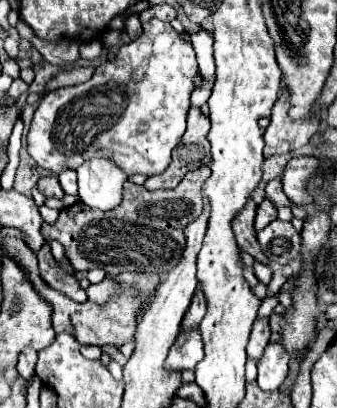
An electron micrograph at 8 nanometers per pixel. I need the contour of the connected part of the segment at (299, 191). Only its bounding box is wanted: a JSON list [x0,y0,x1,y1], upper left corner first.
[281,157,321,207]

